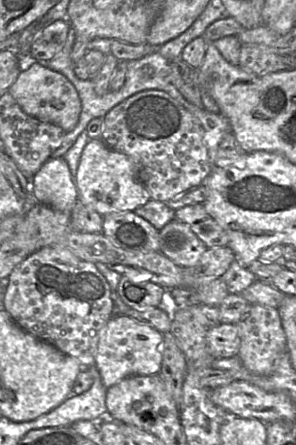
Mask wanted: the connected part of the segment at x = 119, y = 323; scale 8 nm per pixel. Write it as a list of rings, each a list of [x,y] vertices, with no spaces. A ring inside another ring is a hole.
[[[115,315],[100,333],[94,367],[108,389],[131,375],[158,374],[162,364],[163,334],[127,315]]]

